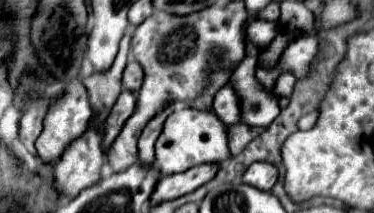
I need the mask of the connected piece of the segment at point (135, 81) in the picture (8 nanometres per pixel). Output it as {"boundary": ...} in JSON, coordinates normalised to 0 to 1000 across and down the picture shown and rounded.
{"boundary":[[[348,277],[342,305],[337,305],[337,324],[332,324],[332,352],[326,352],[326,399],[332,399],[332,418],[364,437],[364,427],[374,418],[374,399],[380,399],[380,362],[385,362],[380,315],[374,315],[364,286]]]}

